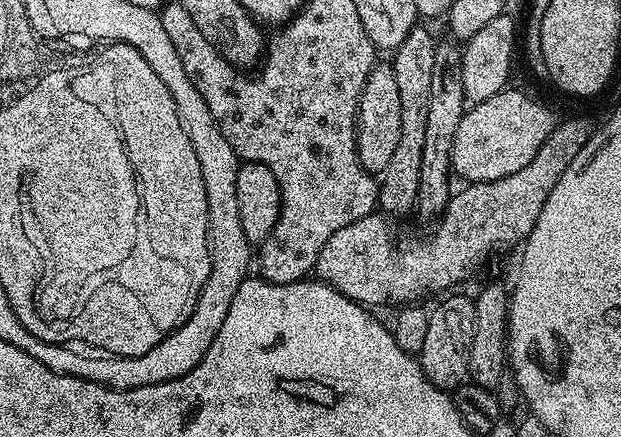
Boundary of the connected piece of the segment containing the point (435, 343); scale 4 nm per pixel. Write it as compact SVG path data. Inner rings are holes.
M455 291L444 296L439 306L430 310L425 343L417 355L419 366L439 389L454 391L468 380L469 347L473 347L475 302L470 296Z

